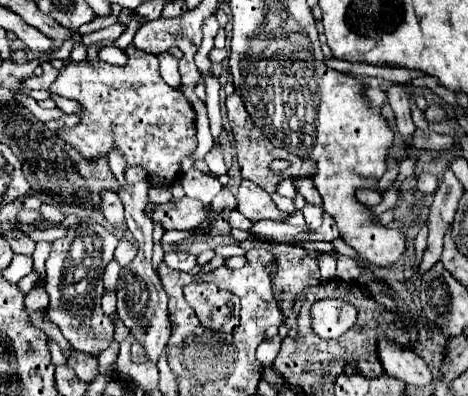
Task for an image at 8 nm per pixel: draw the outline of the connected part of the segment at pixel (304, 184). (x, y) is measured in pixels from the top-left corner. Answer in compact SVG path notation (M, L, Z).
M298 178L298 180L294 180L294 186L306 198L306 202L310 202L314 206L320 206L320 194L318 194L318 190L312 184L310 178Z

